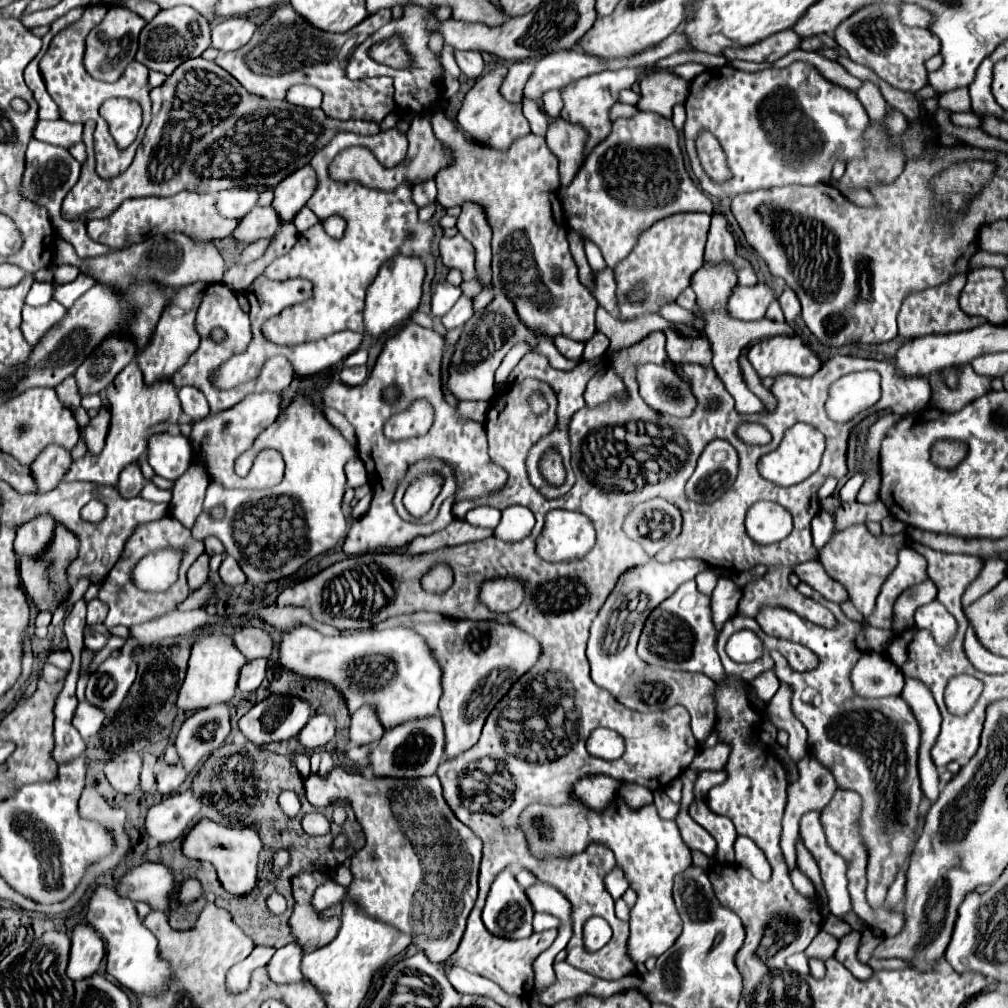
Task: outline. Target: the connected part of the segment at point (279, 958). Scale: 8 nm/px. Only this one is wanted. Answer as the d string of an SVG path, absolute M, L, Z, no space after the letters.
M290 942L274 952L270 962L266 964L268 978L274 984L290 984L290 982L300 982L300 962L302 962L302 948L298 948L296 942Z

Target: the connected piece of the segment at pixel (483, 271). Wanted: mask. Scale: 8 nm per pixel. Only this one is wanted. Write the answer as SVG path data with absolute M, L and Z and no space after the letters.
M464 204L462 212L456 220L458 232L474 246L476 250L476 280L482 288L490 286L490 226L486 224L486 216L482 206L478 204Z

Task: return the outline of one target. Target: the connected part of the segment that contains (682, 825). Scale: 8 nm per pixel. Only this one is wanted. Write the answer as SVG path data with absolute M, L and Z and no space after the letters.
M686 770L686 772L680 776L682 782L684 782L684 790L682 790L680 814L676 816L676 824L678 824L680 834L682 834L682 838L684 838L684 842L686 842L688 848L700 850L700 852L704 852L706 856L712 858L712 856L716 854L716 842L714 842L714 838L712 838L700 824L696 824L696 822L688 816L688 806L690 806L690 802L694 800L694 796L692 796L692 780L694 780L696 774L698 774L696 770Z

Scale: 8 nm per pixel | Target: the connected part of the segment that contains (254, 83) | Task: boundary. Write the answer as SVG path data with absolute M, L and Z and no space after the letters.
M290 4L280 6L252 36L250 44L228 52L228 54L220 54L216 58L216 64L222 66L226 72L230 72L248 92L268 98L268 100L284 100L284 94L290 86L294 84L310 84L316 86L322 94L322 110L336 118L336 120L368 120L368 122L376 122L380 124L384 120L384 116L388 112L394 110L394 88L392 88L392 78L380 76L380 78L368 78L368 80L360 80L358 84L346 80L346 60L350 58L350 52L360 44L360 40L366 40L370 34L374 34L382 24L386 24L392 18L390 10L378 10L376 14L370 14L364 18L364 22L360 22L354 30L346 32L346 34L330 34L330 32L322 32L314 26L310 26L300 14L294 12L294 8Z

